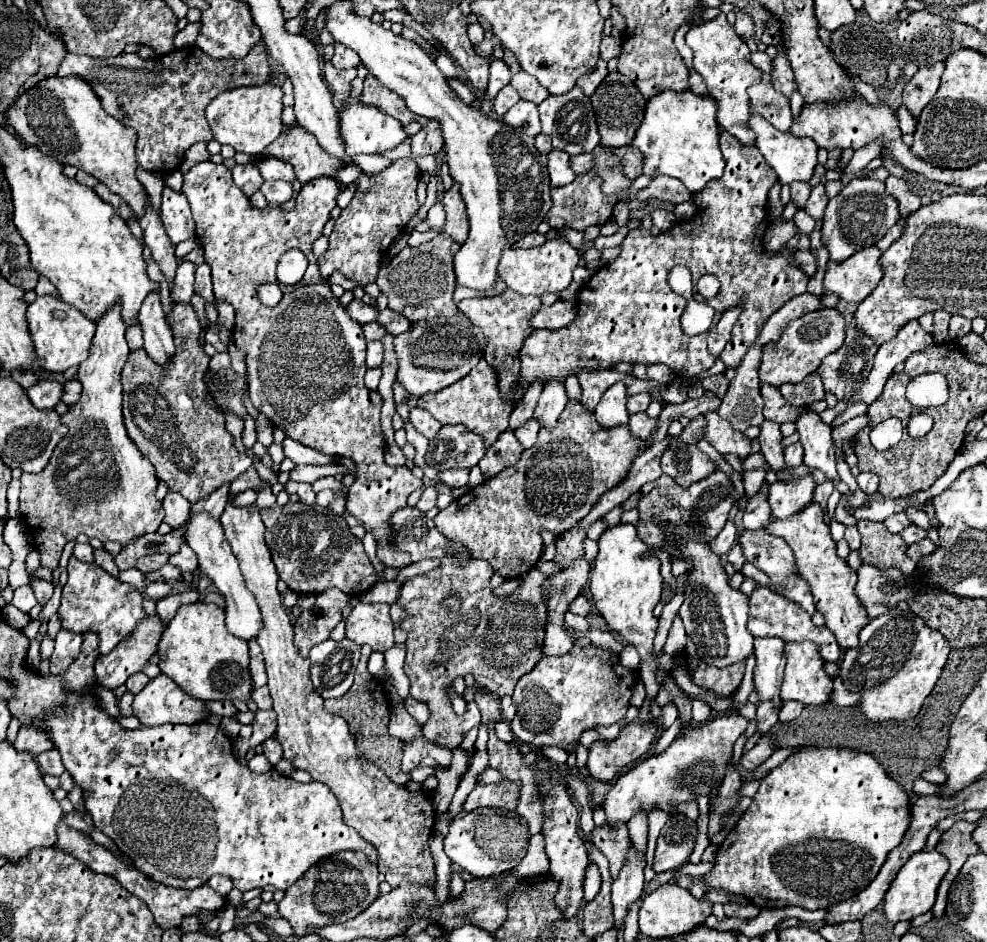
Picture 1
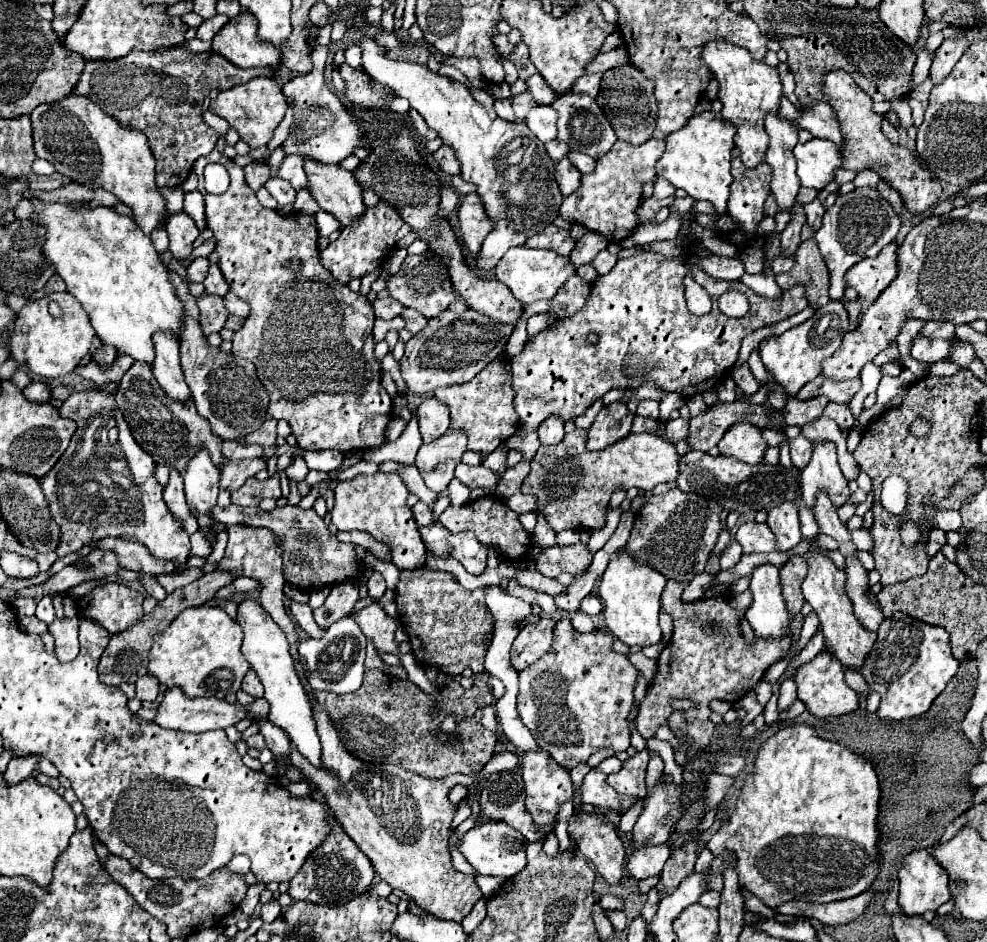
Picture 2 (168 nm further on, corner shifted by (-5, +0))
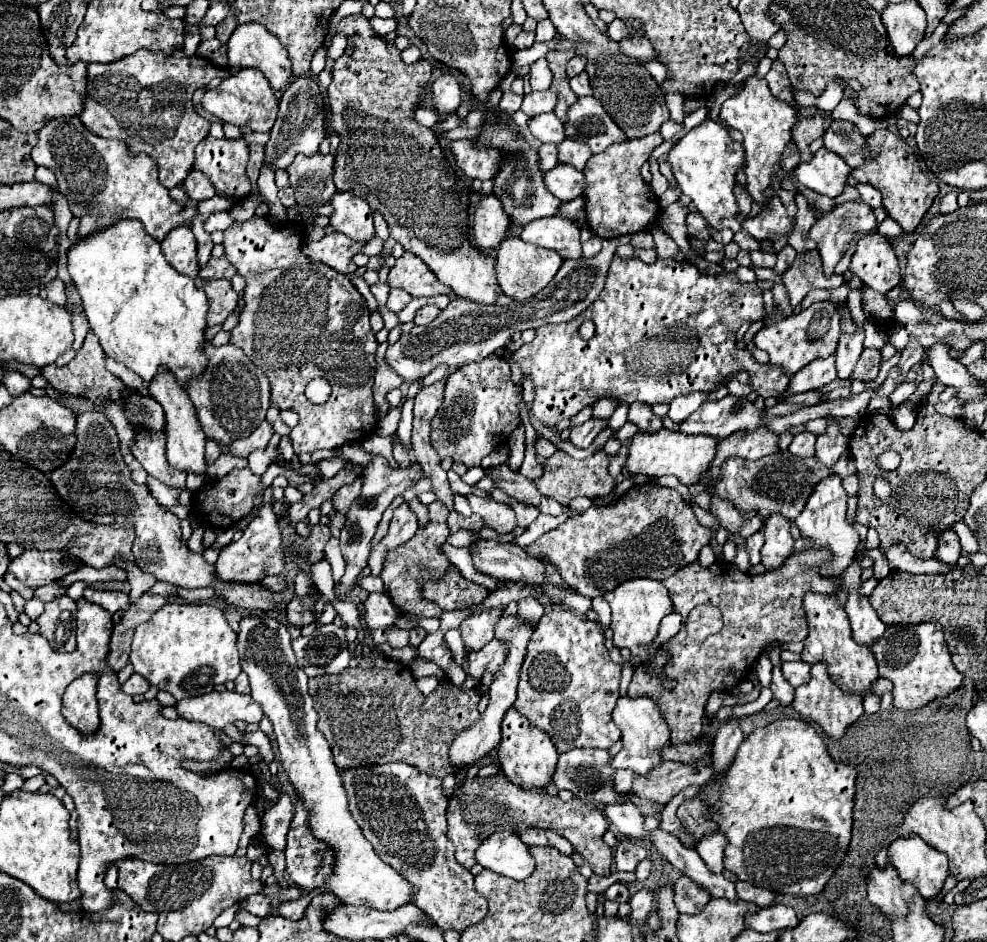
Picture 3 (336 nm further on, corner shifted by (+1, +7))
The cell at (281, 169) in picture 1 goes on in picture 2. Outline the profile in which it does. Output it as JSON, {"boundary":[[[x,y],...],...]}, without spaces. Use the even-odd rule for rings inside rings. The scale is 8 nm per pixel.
{"boundary":[[[287,154],[283,158],[283,162],[281,162],[281,166],[277,168],[277,178],[289,180],[295,190],[307,188],[307,176],[303,172],[303,158]]]}

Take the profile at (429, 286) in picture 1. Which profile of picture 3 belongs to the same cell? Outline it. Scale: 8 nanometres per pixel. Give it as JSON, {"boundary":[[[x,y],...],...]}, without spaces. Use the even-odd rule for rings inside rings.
{"boundary":[[[405,251],[397,259],[395,267],[389,273],[387,283],[391,287],[399,287],[399,289],[407,291],[413,297],[433,297],[433,295],[449,295],[451,293],[451,289],[445,287],[429,271],[429,267],[409,251]]]}

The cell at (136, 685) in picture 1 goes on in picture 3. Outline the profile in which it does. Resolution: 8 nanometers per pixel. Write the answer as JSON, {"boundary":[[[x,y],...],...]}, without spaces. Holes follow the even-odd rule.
{"boundary":[[[133,673],[123,685],[121,685],[121,691],[123,693],[127,693],[127,695],[137,695],[137,693],[145,693],[149,689],[149,683],[141,677],[141,675],[137,675],[137,673]]]}

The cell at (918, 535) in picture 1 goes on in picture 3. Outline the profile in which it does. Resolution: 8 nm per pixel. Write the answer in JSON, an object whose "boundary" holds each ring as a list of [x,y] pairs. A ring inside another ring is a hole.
{"boundary":[[[945,531],[939,539],[939,549],[937,549],[937,559],[949,565],[955,565],[961,555],[961,545],[959,537],[955,531]]]}

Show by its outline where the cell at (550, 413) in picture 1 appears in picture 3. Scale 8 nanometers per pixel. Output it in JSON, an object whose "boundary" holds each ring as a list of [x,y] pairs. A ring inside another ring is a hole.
{"boundary":[[[538,436],[537,439],[536,452],[541,457],[547,459],[547,457],[551,457],[551,455],[557,451],[557,449],[555,449],[555,445],[553,445],[553,443],[549,443],[549,441],[544,437]]]}

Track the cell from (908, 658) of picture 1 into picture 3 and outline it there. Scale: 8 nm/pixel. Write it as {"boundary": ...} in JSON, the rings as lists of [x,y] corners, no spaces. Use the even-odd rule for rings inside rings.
{"boundary":[[[939,623],[889,627],[887,633],[873,645],[873,651],[879,665],[879,675],[893,683],[893,705],[901,711],[925,707],[927,703],[943,699],[961,687],[963,675],[951,663],[951,653]]]}

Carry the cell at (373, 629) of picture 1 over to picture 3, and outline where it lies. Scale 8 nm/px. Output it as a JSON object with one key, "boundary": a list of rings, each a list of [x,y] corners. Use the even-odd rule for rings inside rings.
{"boundary":[[[371,593],[369,599],[365,601],[365,621],[369,629],[379,629],[379,627],[389,627],[395,623],[399,611],[393,605],[393,601],[385,593]]]}

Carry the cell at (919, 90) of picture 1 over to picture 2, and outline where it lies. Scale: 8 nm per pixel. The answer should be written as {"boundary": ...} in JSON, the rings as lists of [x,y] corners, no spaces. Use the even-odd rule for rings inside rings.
{"boundary":[[[943,40],[939,50],[935,52],[931,72],[929,72],[929,78],[935,86],[939,86],[939,82],[943,82],[943,78],[947,74],[951,74],[953,66],[959,62],[959,58],[963,56],[965,50],[967,50],[965,40]]]}

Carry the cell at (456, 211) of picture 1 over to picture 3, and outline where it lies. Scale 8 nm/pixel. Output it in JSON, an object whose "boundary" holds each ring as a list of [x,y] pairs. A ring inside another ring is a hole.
{"boundary":[[[487,195],[479,201],[475,209],[473,233],[479,249],[495,249],[507,235],[511,235],[509,217],[495,195]]]}

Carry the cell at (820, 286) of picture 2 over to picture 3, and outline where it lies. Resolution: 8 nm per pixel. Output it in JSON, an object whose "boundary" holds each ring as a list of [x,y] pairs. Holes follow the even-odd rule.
{"boundary":[[[815,249],[797,255],[793,265],[783,273],[783,285],[787,287],[789,301],[795,307],[813,289],[831,289],[843,285],[843,275],[833,273],[829,275],[829,279],[825,279],[821,271],[821,255],[817,255]]]}

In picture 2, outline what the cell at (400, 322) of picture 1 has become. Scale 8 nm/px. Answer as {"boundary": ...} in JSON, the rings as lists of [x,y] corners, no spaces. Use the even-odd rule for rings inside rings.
{"boundary":[[[403,310],[403,314],[401,314],[401,318],[405,320],[405,328],[411,332],[411,334],[417,334],[419,330],[423,330],[425,326],[427,326],[427,318],[423,316],[423,314],[419,314],[419,312],[415,312],[415,310]]]}

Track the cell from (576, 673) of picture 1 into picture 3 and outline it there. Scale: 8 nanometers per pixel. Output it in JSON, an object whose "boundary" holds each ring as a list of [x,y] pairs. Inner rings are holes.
{"boundary":[[[567,609],[545,613],[531,637],[521,667],[515,709],[535,727],[543,729],[559,753],[575,747],[609,749],[621,739],[621,731],[611,719],[613,705],[619,699],[621,665],[611,661],[603,641],[599,623],[587,621]]]}

